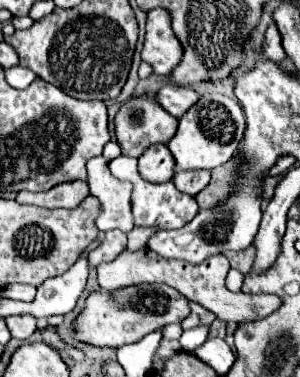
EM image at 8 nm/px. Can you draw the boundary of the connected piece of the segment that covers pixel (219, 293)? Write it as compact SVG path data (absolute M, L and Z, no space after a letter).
M141 248L137 252L121 252L121 256L117 256L113 262L105 262L105 264L97 266L97 276L99 276L99 286L105 288L105 292L117 292L125 286L143 284L143 282L171 284L181 294L189 296L191 302L201 304L203 308L217 314L217 318L223 320L223 322L241 324L241 322L259 320L259 318L265 318L269 312L273 312L281 306L281 298L273 296L273 294L251 296L251 294L243 294L243 292L231 292L225 286L225 274L229 272L229 268L231 268L229 260L223 254L213 256L199 266L193 266L193 264L187 264L183 260L165 260L159 254L151 252L149 248Z

